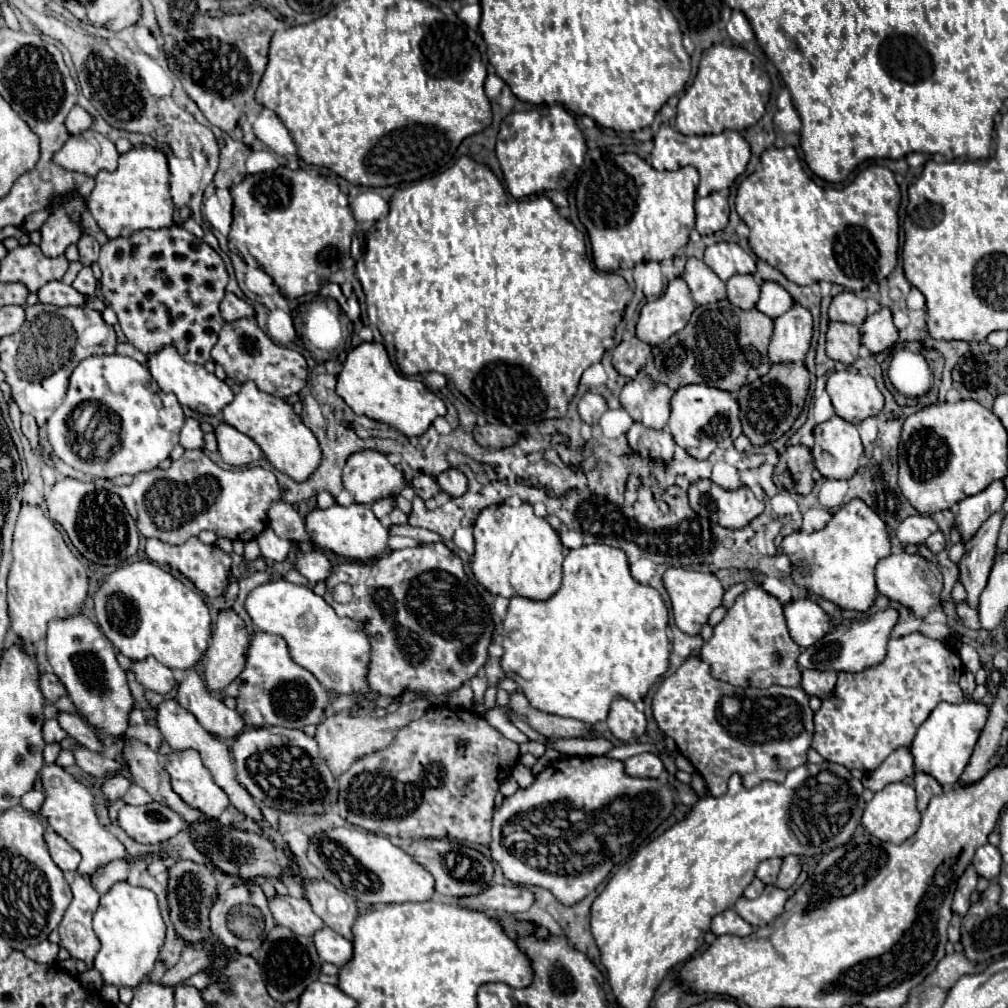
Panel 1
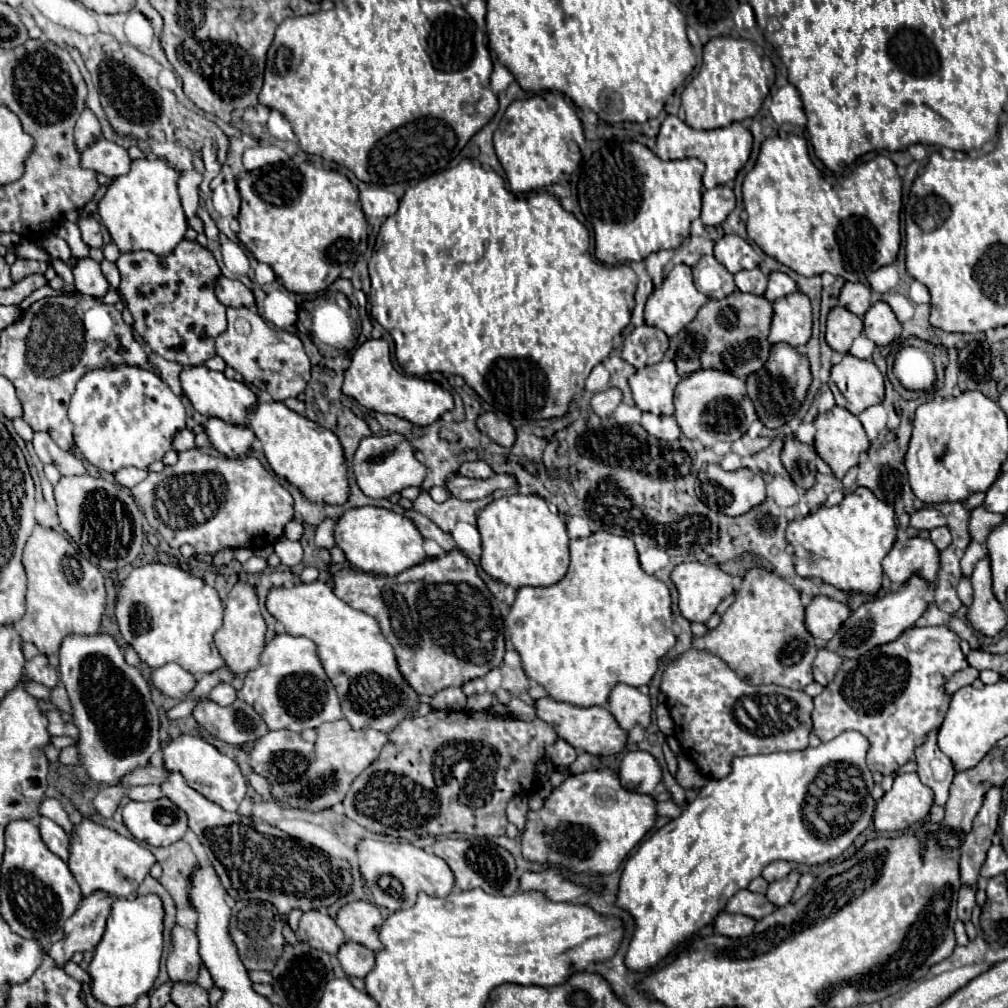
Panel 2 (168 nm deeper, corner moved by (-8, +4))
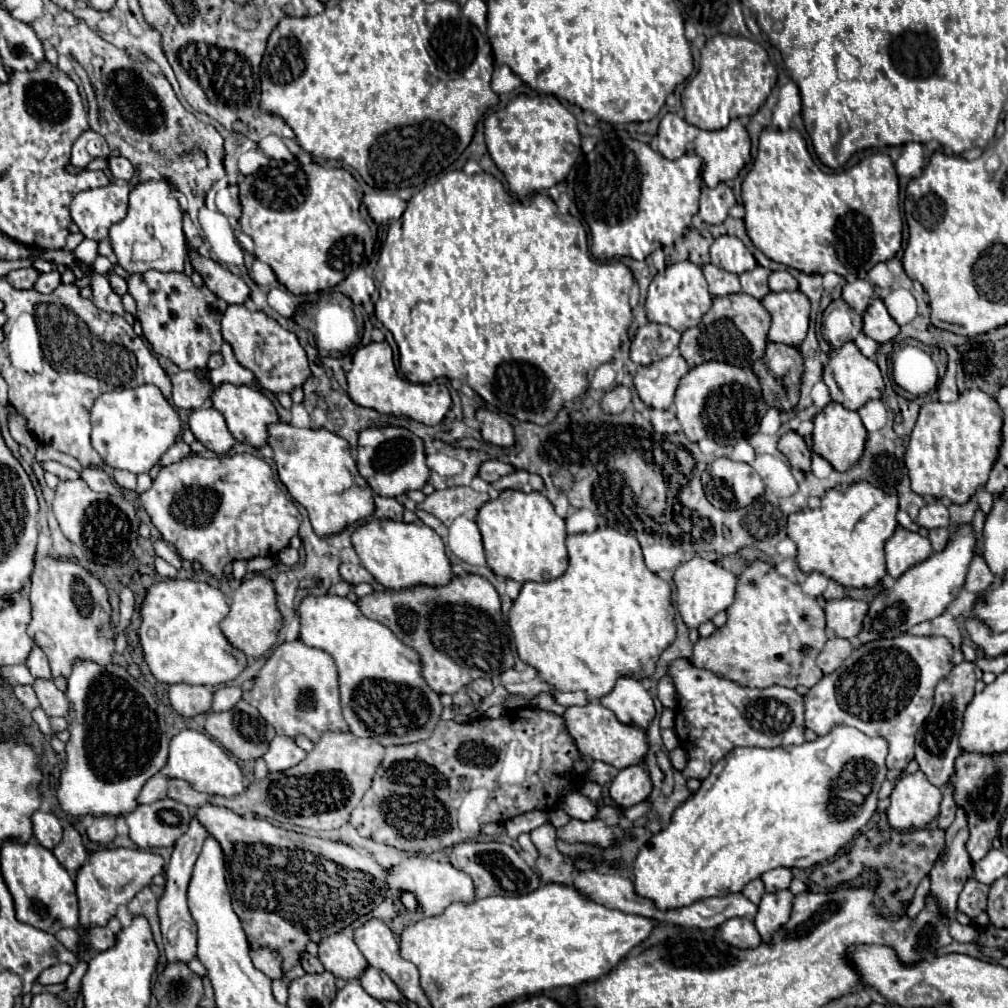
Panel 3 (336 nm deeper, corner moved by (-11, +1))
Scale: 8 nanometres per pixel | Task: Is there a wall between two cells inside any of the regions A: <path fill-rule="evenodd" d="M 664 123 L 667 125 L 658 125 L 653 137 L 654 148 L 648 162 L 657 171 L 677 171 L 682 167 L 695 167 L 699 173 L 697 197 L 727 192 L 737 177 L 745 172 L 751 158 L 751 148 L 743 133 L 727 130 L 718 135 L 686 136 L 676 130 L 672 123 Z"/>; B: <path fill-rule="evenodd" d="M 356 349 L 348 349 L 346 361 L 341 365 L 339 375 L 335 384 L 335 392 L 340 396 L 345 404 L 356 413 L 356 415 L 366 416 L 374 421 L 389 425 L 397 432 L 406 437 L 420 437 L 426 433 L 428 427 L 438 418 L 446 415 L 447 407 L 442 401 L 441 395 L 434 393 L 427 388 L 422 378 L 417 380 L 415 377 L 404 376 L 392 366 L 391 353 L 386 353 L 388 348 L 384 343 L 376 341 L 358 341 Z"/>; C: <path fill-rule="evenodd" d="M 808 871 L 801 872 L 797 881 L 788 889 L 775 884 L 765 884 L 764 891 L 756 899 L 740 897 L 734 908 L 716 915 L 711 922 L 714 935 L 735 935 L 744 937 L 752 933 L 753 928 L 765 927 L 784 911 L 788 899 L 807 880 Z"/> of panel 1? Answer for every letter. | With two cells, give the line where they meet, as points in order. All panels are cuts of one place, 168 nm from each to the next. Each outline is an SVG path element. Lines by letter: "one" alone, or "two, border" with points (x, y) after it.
A: one
B: one
C: two, border (732, 908), (743, 918), (752, 928)

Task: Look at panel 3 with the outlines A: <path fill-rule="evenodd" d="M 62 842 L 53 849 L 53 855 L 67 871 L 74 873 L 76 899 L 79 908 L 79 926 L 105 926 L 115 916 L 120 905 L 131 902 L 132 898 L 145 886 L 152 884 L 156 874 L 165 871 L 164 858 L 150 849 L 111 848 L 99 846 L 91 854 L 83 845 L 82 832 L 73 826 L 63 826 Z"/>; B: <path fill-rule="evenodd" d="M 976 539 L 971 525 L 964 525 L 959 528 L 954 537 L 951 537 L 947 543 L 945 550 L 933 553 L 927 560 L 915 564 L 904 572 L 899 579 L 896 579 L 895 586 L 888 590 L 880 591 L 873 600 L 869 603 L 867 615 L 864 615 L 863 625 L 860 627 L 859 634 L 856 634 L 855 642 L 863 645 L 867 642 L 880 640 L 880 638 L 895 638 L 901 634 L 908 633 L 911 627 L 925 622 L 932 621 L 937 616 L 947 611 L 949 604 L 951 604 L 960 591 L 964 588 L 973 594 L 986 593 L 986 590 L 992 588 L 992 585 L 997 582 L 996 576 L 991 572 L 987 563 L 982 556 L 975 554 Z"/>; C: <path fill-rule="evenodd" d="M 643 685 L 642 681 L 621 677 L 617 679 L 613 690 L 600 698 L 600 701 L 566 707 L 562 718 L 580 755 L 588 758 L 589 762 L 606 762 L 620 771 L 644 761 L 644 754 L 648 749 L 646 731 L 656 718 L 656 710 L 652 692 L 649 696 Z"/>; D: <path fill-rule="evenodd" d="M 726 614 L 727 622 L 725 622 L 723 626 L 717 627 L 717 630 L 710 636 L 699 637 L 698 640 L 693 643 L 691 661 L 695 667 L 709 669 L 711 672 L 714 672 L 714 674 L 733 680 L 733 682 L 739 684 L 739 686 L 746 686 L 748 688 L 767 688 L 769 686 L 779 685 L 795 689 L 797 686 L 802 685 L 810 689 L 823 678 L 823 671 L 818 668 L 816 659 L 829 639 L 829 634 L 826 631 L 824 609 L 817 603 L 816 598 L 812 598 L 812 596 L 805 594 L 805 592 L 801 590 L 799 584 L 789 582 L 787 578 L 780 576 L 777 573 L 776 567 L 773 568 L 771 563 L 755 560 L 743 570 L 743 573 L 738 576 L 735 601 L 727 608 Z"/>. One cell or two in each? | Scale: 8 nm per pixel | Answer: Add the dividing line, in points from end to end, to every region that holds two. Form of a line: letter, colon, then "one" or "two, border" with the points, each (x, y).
A: two, border (88, 853), (86, 861), (73, 872)
B: two, border (975, 554), (967, 566), (963, 583), (964, 587)
C: two, border (599, 703), (602, 703), (623, 723), (636, 725), (645, 731)
D: one

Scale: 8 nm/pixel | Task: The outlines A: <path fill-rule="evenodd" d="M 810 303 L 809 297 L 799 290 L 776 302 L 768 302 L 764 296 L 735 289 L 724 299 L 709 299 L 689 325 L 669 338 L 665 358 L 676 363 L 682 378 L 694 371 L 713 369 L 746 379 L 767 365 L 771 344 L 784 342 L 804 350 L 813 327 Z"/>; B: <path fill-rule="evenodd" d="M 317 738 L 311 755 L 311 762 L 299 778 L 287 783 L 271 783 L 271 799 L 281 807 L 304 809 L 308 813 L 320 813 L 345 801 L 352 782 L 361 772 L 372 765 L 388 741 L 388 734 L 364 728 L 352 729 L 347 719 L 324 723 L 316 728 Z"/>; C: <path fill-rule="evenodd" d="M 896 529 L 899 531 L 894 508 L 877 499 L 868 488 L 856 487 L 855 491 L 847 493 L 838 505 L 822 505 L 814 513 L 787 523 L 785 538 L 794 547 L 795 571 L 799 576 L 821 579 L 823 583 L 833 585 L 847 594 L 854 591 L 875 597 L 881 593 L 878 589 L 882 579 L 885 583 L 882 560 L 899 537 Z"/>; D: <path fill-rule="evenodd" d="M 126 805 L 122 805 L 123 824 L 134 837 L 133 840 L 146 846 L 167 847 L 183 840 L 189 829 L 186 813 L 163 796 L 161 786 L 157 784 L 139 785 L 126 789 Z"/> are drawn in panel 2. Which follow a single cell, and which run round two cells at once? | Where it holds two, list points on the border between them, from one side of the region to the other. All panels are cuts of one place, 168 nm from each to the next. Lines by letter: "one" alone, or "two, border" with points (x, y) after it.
A: two, border (772, 302), (771, 322), (767, 335), (767, 339), (771, 343)
B: one
C: one
D: two, border (163, 796), (150, 801), (128, 800)

